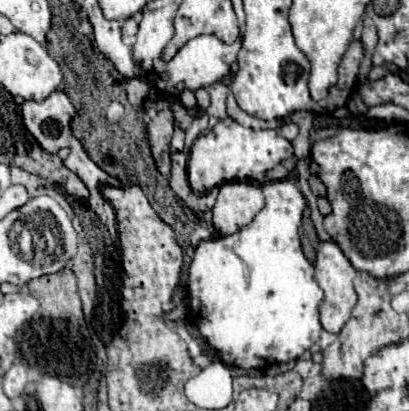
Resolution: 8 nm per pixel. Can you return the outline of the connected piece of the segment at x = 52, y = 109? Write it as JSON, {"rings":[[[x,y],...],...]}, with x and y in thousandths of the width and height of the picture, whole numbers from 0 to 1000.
{"rings":[[[139,219],[105,248],[61,243],[51,273],[66,316],[86,331],[105,365],[130,375],[169,355],[169,341],[178,331],[169,287],[183,282],[183,263],[159,224]]]}

